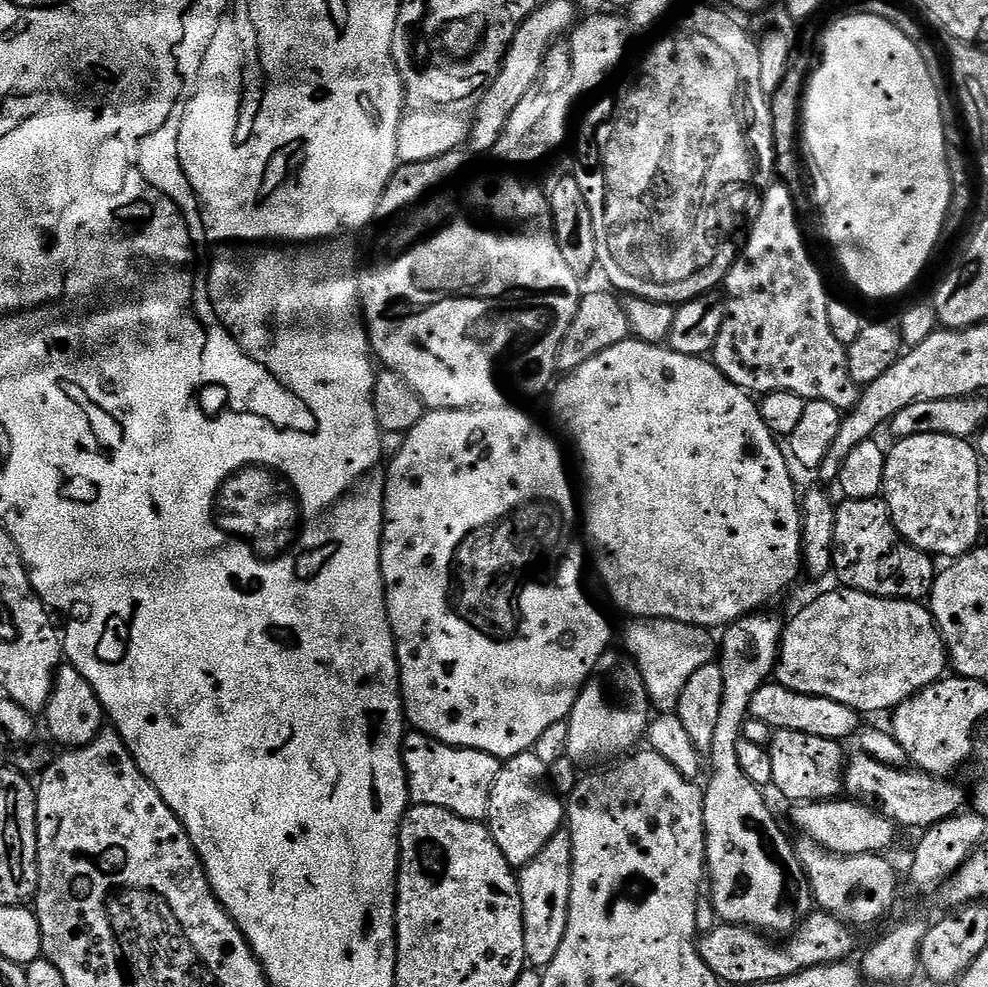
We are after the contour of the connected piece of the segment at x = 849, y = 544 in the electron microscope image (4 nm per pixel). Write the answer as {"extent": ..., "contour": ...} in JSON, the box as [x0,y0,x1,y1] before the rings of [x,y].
{"extent":[832,498,938,601],"contour":[[[883,498],[874,500],[841,499],[836,506],[834,522],[834,550],[832,551],[832,572],[839,583],[846,588],[853,588],[866,594],[885,596],[888,600],[923,601],[932,591],[932,582],[938,575],[933,557],[927,552],[918,550],[898,534],[892,521],[888,504]]]}

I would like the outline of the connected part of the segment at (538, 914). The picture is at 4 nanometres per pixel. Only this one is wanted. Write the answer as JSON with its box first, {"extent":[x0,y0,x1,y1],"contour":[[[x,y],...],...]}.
{"extent":[519,830,572,970],"contour":[[[567,830],[556,832],[538,854],[519,869],[520,897],[522,898],[522,914],[524,915],[524,937],[526,938],[526,961],[533,969],[543,970],[550,962],[554,962],[554,954],[558,954],[558,946],[562,946],[562,938],[566,938],[566,922],[570,910],[570,882],[572,881],[572,839]]]}

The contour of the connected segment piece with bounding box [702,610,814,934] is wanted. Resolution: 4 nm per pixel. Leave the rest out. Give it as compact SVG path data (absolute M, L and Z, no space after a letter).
M761 610L752 613L751 616L743 616L734 621L733 624L727 625L723 629L722 635L718 640L718 663L722 670L722 708L718 710L718 726L714 726L714 742L706 749L706 756L712 759L712 773L708 776L708 785L703 785L704 794L704 863L706 865L706 892L711 897L713 910L716 912L717 921L725 924L742 924L745 928L754 928L763 930L768 934L776 934L772 932L785 932L791 934L800 926L801 920L813 911L814 901L812 898L812 889L808 887L808 877L804 874L804 868L800 864L800 859L796 857L795 843L784 833L782 825L776 821L774 813L768 809L768 804L764 801L765 793L758 786L754 786L754 782L750 782L750 778L746 778L746 773L742 771L742 766L738 766L738 742L742 738L744 731L744 721L749 719L748 703L750 698L759 690L763 684L769 683L770 677L773 675L776 667L776 657L780 655L780 638L782 635L782 620L776 616L767 616L767 611Z

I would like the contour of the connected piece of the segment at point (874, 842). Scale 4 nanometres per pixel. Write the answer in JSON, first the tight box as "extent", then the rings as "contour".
{"extent":[792,798,897,856],"contour":[[[847,798],[834,800],[809,800],[795,805],[792,824],[800,831],[799,835],[812,840],[819,848],[839,856],[866,856],[887,853],[887,848],[896,840],[897,825],[881,816],[867,804],[857,804]]]}

